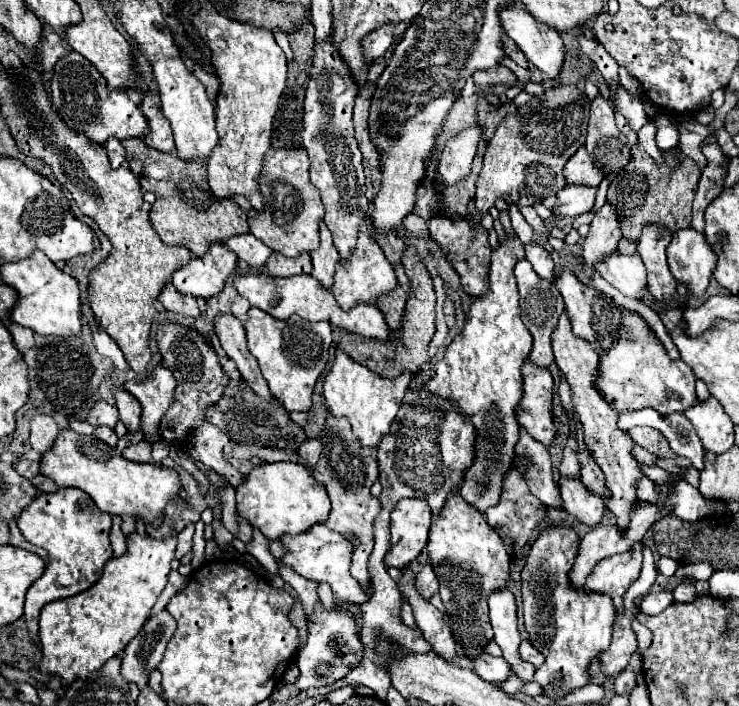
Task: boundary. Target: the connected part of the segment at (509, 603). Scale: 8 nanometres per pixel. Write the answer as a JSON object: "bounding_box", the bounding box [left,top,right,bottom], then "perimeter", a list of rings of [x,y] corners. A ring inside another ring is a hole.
{"bounding_box":[488,587,534,683],"perimeter":[[[504,587],[496,589],[488,597],[490,607],[490,623],[494,627],[494,641],[502,649],[502,657],[512,667],[512,673],[522,681],[528,683],[534,677],[534,665],[526,663],[518,655],[520,645],[520,631],[518,631],[518,619],[516,619],[516,601],[514,595]]]}

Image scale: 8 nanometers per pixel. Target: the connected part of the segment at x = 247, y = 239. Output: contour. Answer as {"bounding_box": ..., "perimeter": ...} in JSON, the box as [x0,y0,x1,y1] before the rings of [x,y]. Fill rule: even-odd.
{"bounding_box":[226,233,272,267],"perimeter":[[[252,233],[234,235],[234,237],[226,239],[226,247],[230,251],[234,251],[238,255],[238,259],[248,263],[250,267],[262,267],[272,253],[272,249],[268,245],[264,245],[260,239],[256,239]]]}

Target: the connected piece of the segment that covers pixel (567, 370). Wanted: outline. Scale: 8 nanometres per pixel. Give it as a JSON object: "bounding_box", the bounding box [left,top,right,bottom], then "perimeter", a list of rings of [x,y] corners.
{"bounding_box":[552,311,644,529],"perimeter":[[[564,311],[558,319],[558,325],[554,329],[552,335],[552,351],[554,351],[554,361],[560,367],[560,371],[566,375],[568,385],[572,389],[572,399],[574,399],[574,407],[578,413],[580,423],[584,425],[584,443],[590,449],[592,459],[598,463],[598,467],[604,473],[604,481],[606,481],[606,491],[608,491],[608,501],[606,501],[606,509],[612,511],[616,515],[618,527],[626,529],[626,521],[630,515],[630,509],[634,509],[634,501],[636,501],[636,493],[634,493],[634,481],[644,477],[642,471],[638,469],[636,459],[632,457],[632,447],[634,441],[628,437],[626,431],[620,431],[616,427],[618,415],[614,413],[614,409],[610,409],[610,405],[606,405],[606,401],[602,401],[602,395],[596,393],[594,389],[594,373],[598,367],[598,355],[594,351],[594,347],[590,343],[586,343],[584,339],[576,337],[572,333],[572,325],[568,319],[568,313]]]}

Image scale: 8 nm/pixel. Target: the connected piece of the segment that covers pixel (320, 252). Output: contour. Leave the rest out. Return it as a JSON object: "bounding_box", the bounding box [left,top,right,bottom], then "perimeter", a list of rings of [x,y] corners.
{"bounding_box":[310,221,340,289],"perimeter":[[[324,221],[320,223],[320,247],[310,251],[310,255],[312,255],[312,275],[318,281],[322,281],[326,289],[330,289],[330,285],[334,283],[334,265],[340,261],[340,255],[334,247],[332,233],[324,225]]]}

